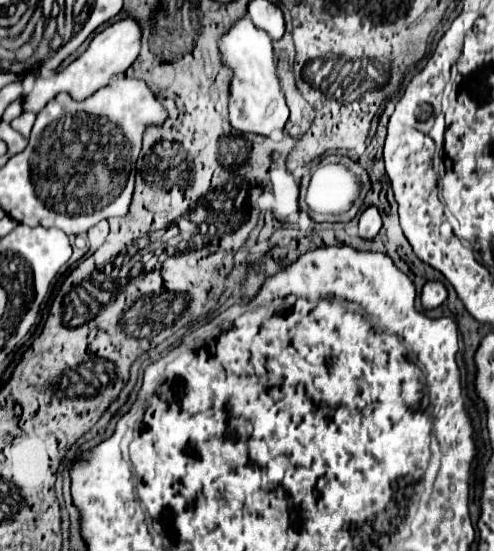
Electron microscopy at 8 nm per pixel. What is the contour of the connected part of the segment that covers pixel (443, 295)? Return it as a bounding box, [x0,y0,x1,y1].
[421,281,447,309]

